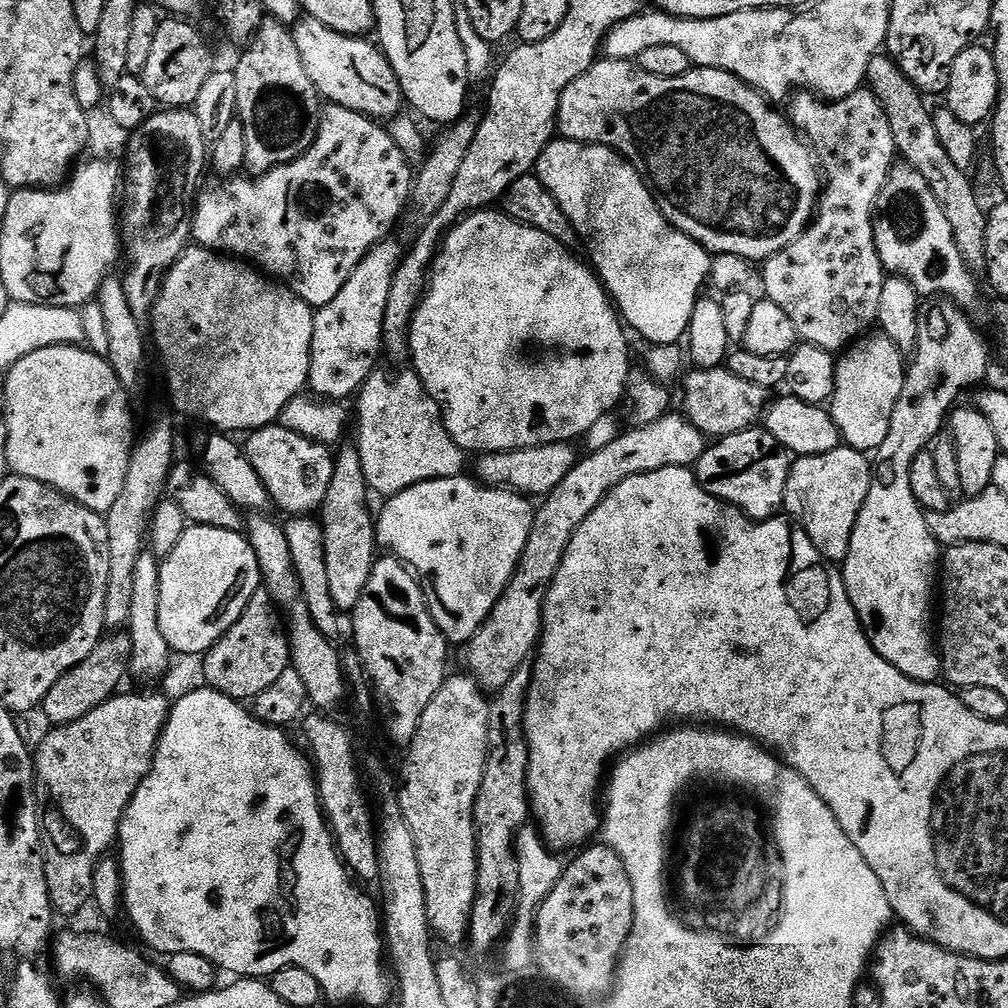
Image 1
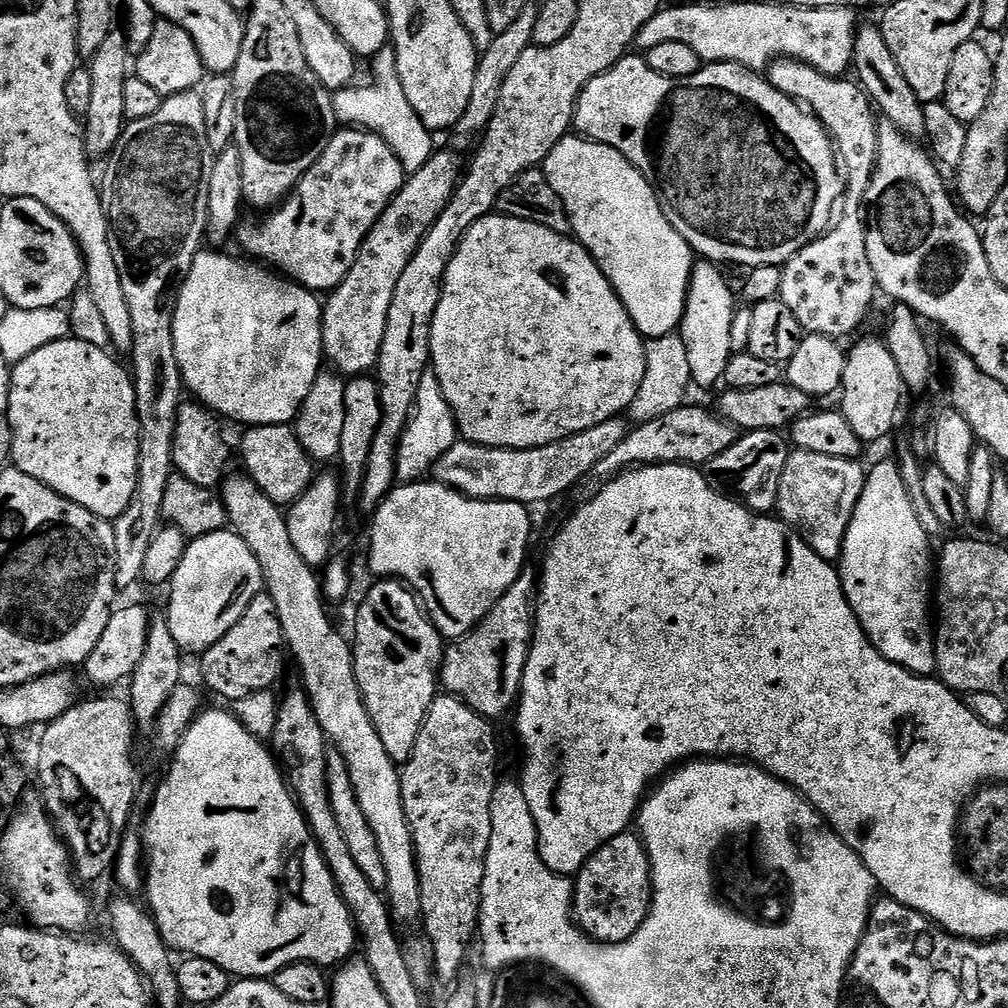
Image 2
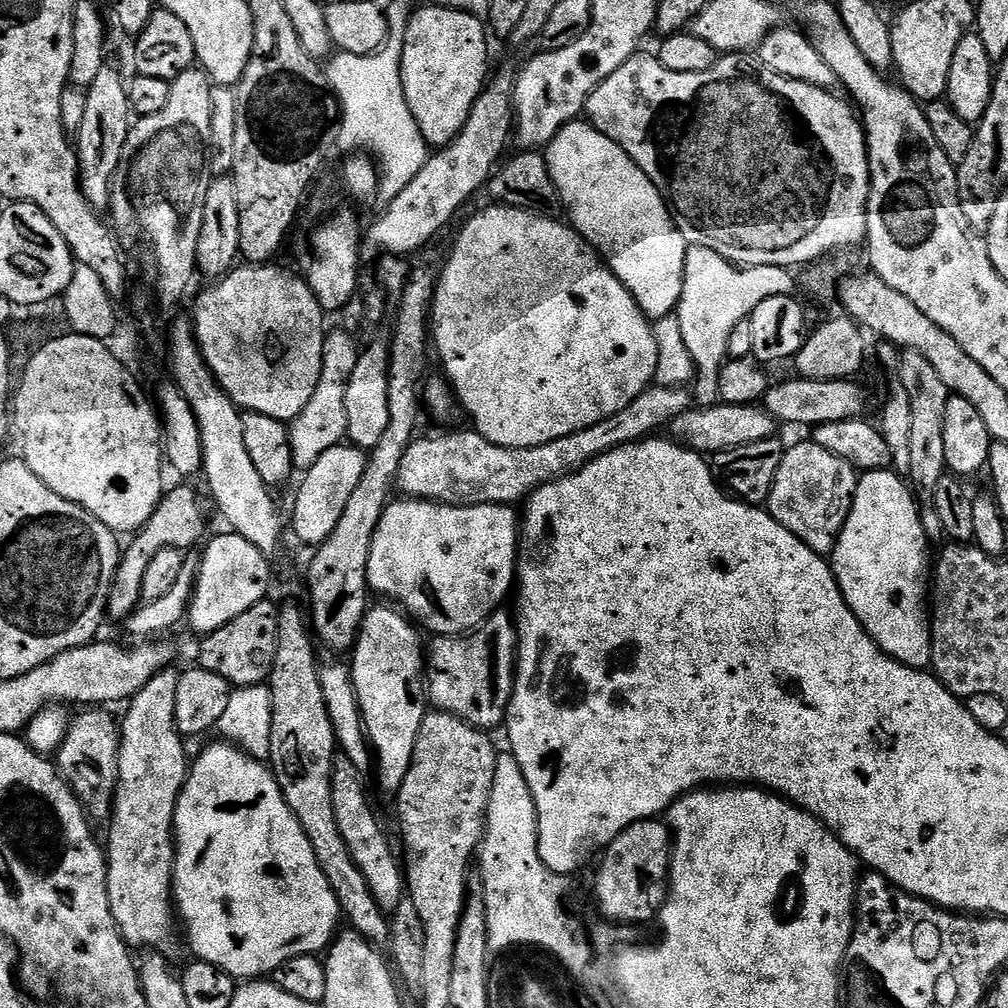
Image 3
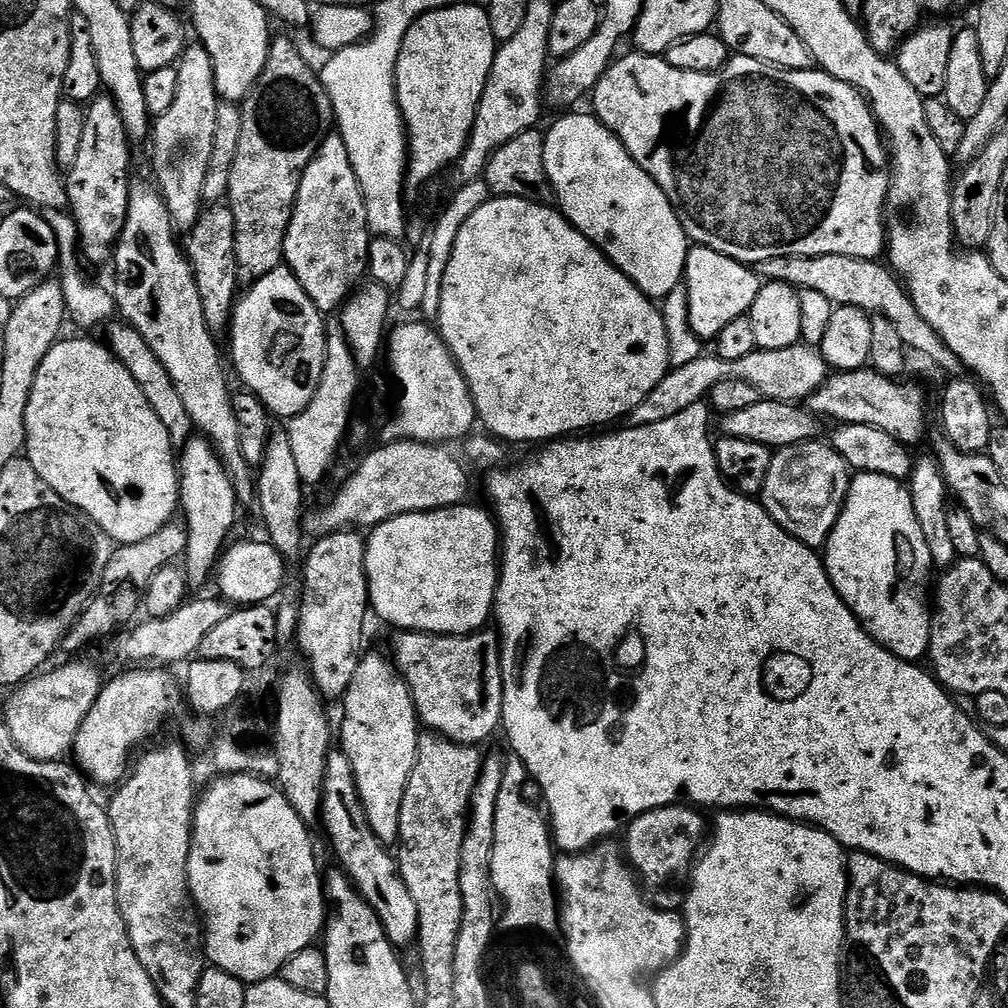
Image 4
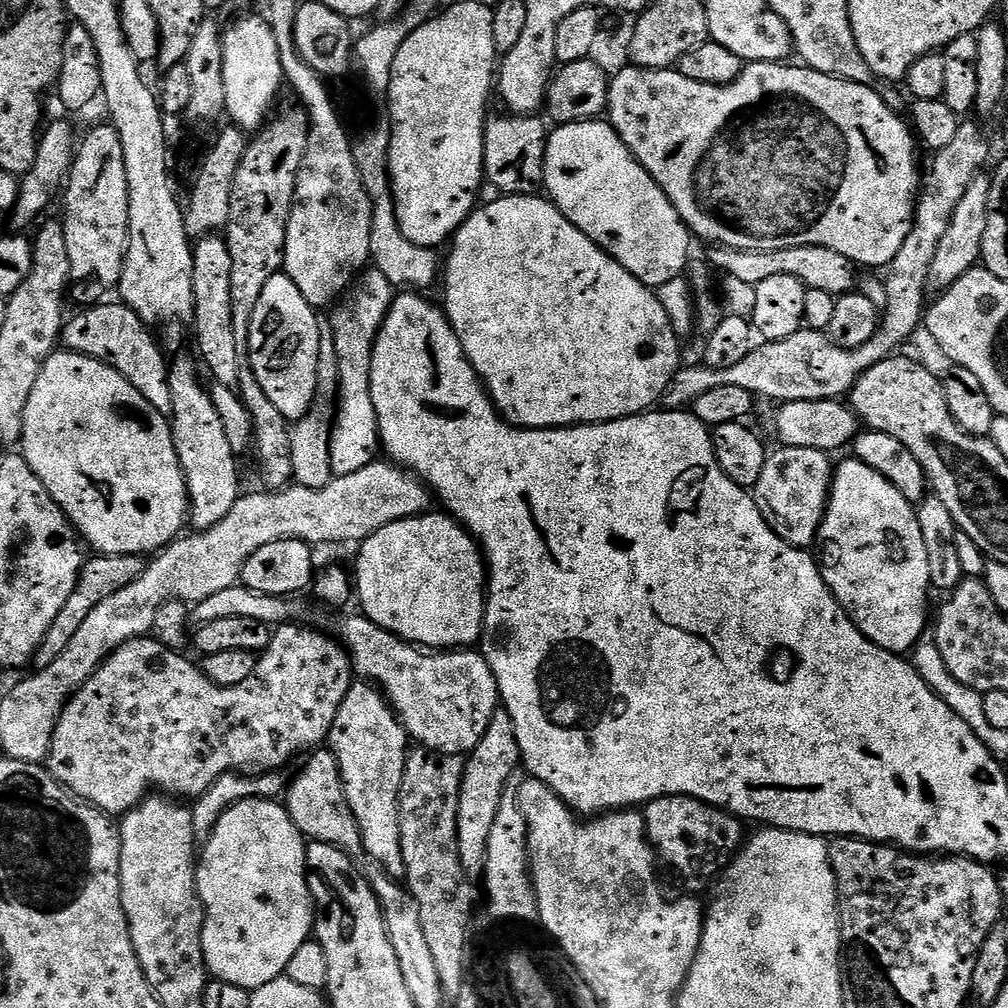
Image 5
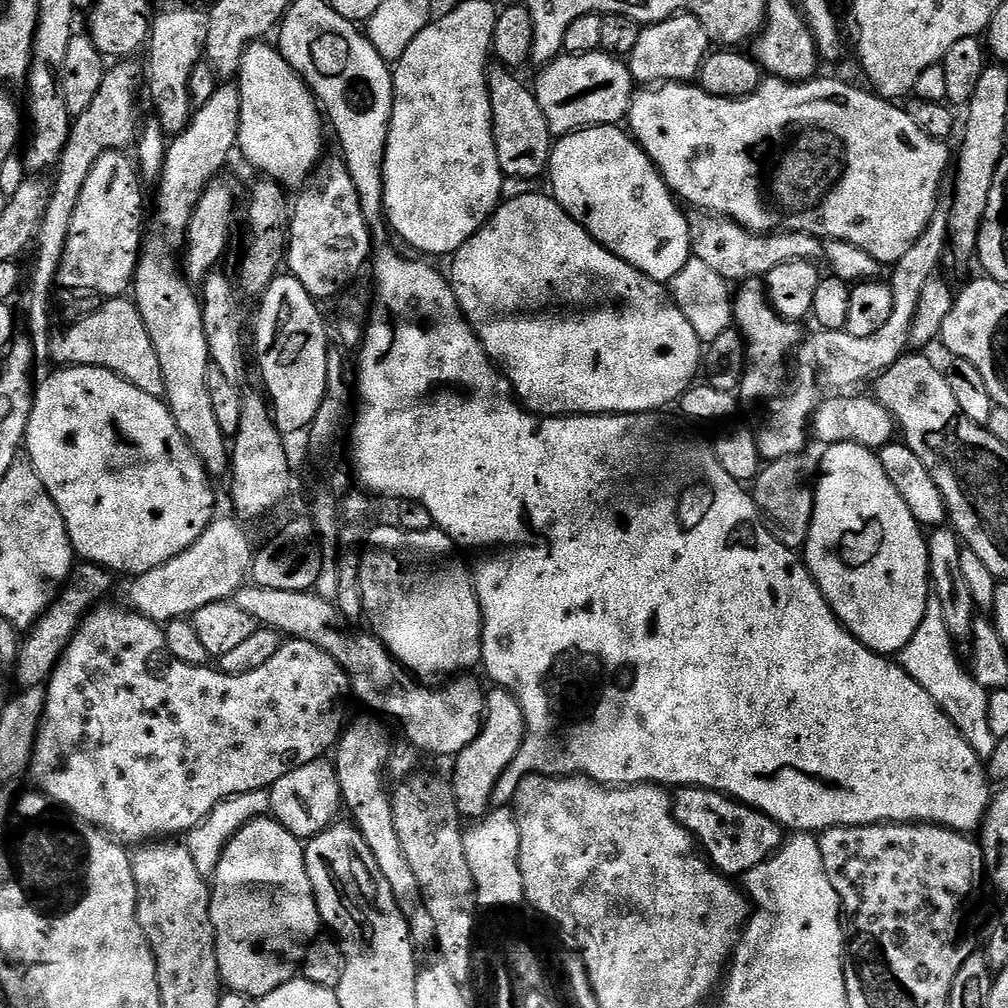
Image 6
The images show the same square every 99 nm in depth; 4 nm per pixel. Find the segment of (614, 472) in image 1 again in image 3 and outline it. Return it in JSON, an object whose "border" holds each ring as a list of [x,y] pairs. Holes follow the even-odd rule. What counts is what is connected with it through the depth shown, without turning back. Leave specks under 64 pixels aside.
{"border":[[[716,403],[709,408],[689,407],[687,412],[674,418],[670,425],[671,439],[677,444],[689,448],[692,452],[715,454],[734,450],[738,446],[750,446],[750,442],[762,442],[773,439],[777,435],[778,425],[770,413],[763,407],[747,404],[746,406],[730,406]],[[497,610],[480,625],[479,628],[459,636],[436,636],[432,645],[426,648],[426,663],[424,665],[424,678],[426,681],[426,696],[433,709],[449,712],[458,718],[462,718],[466,723],[474,725],[476,728],[493,730],[505,723],[508,704],[512,701],[512,683],[516,680],[516,621],[511,611]]]}

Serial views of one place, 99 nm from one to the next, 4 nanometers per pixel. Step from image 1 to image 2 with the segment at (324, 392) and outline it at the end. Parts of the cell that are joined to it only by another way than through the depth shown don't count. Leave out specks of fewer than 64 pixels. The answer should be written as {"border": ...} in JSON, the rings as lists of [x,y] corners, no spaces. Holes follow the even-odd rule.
{"border":[[[434,151],[420,170],[405,179],[400,193],[390,206],[386,206],[382,218],[374,222],[370,234],[366,234],[354,258],[354,266],[350,266],[350,274],[346,274],[343,282],[323,301],[324,358],[340,376],[358,377],[375,369],[382,350],[382,338],[386,334],[386,318],[390,314],[394,289],[398,287],[410,258],[414,258],[414,250],[418,250],[422,238],[426,238],[426,230],[430,230],[438,214],[446,210],[446,202],[450,202],[461,175],[462,160],[460,164],[452,152]]]}

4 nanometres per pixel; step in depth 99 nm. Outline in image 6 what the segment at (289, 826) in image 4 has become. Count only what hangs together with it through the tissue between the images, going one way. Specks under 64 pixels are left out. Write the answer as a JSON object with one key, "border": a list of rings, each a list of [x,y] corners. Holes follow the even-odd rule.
{"border":[[[261,818],[259,820],[252,820],[248,824],[243,824],[234,834],[234,838],[230,838],[226,850],[220,855],[218,866],[210,877],[210,891],[212,894],[210,922],[212,923],[212,930],[216,939],[220,979],[231,991],[241,992],[253,998],[263,998],[274,990],[278,990],[278,986],[282,986],[294,979],[298,969],[304,963],[306,946],[321,935],[322,921],[320,919],[320,911],[316,905],[316,896],[312,893],[312,887],[310,886],[310,878],[308,877],[306,862],[304,861],[304,850],[305,845],[302,843],[301,837],[290,834],[290,830],[286,830],[286,826],[282,826],[274,818]]]}

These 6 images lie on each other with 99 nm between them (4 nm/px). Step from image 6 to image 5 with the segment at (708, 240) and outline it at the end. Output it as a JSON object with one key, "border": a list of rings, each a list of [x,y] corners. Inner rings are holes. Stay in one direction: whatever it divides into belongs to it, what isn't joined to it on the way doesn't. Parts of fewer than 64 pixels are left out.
{"border":[[[716,246],[711,251],[712,253],[707,253],[706,259],[717,273],[725,272],[730,279],[737,280],[740,284],[749,284],[749,286],[766,282],[766,278],[796,276],[798,282],[802,282],[805,288],[824,290],[826,294],[839,298],[853,291],[858,280],[857,269],[852,261],[822,246],[802,246],[777,252],[743,252],[737,248]]]}

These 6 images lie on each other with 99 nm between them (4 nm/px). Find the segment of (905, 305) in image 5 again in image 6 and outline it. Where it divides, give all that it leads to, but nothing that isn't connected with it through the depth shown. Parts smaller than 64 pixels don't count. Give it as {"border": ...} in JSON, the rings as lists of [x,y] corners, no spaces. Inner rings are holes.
{"border":[[[937,210],[932,215],[932,221],[926,226],[926,230],[902,254],[902,258],[891,269],[892,280],[892,313],[870,338],[854,338],[849,332],[816,330],[812,337],[805,339],[798,349],[798,356],[808,364],[813,364],[830,383],[833,389],[848,390],[851,384],[860,384],[863,380],[871,381],[873,378],[885,372],[894,362],[909,351],[910,326],[914,322],[914,310],[918,308],[918,294],[922,294],[922,286],[931,276],[937,275],[936,263],[946,256],[948,248],[948,214],[947,211]]]}

